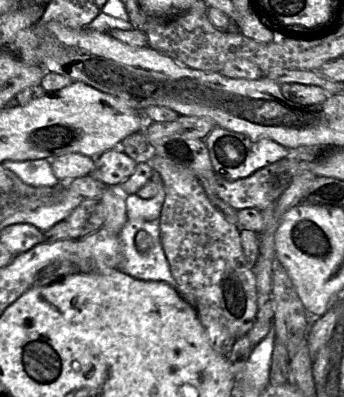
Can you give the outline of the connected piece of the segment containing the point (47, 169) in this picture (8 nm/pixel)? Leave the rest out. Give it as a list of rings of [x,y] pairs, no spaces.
[[[48,159],[13,161],[4,160],[1,165],[12,171],[25,184],[40,187],[56,187],[59,180],[54,175]]]

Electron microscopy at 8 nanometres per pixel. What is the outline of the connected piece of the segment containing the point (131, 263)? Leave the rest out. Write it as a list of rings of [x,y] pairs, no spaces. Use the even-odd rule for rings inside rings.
[[[159,219],[127,220],[119,233],[122,247],[122,261],[119,269],[128,275],[145,281],[162,281],[176,288],[170,266],[160,240]],[[144,231],[148,234],[150,250],[147,255],[141,254],[135,245],[135,236]]]

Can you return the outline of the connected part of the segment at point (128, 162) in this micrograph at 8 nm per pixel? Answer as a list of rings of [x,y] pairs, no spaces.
[[[115,147],[95,157],[90,176],[106,185],[118,186],[133,173],[136,165],[120,147]]]

